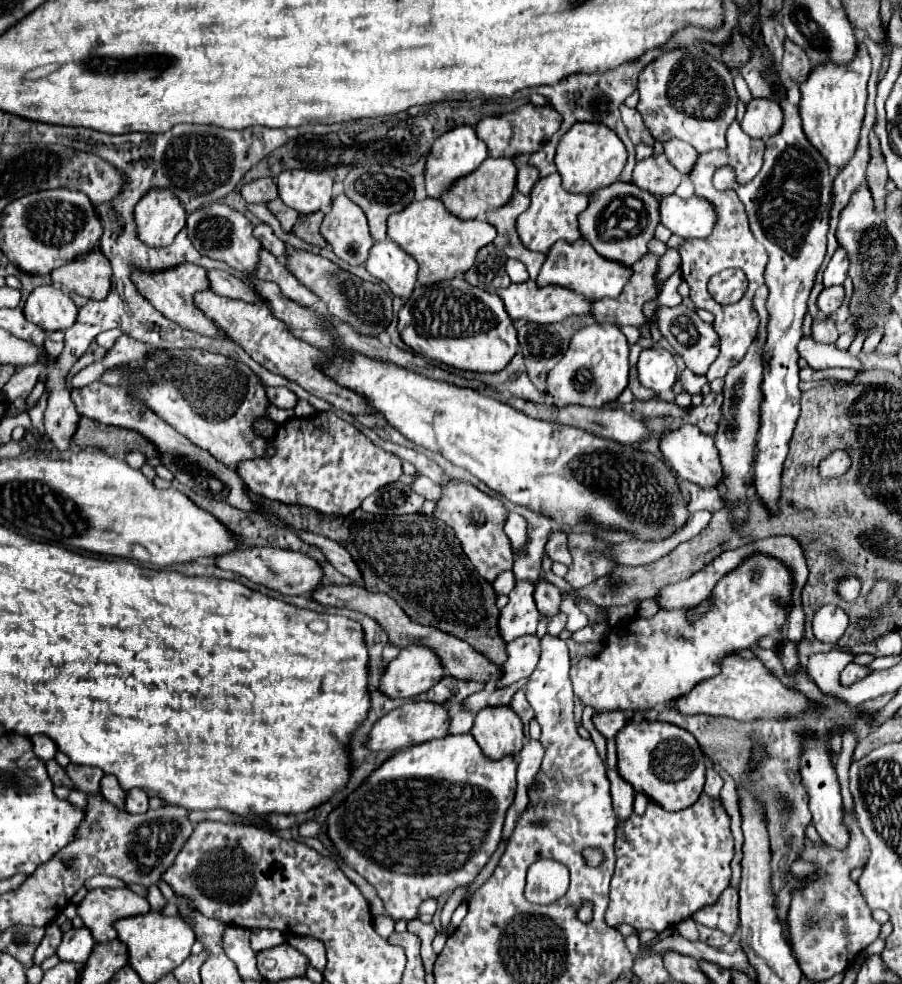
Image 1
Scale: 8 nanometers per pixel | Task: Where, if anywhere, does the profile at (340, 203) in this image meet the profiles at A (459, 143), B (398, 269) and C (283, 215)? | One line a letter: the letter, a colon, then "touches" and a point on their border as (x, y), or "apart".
A: apart
B: touches (368, 253)
C: apart

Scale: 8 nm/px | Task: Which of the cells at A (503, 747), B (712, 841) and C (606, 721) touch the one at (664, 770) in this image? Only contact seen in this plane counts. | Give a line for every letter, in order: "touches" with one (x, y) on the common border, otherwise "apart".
A: apart
B: touches (676, 810)
C: touches (622, 728)

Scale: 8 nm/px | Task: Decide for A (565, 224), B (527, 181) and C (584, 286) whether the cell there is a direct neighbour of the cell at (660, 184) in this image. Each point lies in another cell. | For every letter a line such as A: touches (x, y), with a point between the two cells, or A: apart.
A: apart
B: apart
C: apart

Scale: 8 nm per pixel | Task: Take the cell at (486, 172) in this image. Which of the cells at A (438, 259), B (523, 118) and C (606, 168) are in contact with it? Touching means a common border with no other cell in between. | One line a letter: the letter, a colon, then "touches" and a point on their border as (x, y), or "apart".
A: touches (456, 214)
B: touches (500, 157)
C: apart

